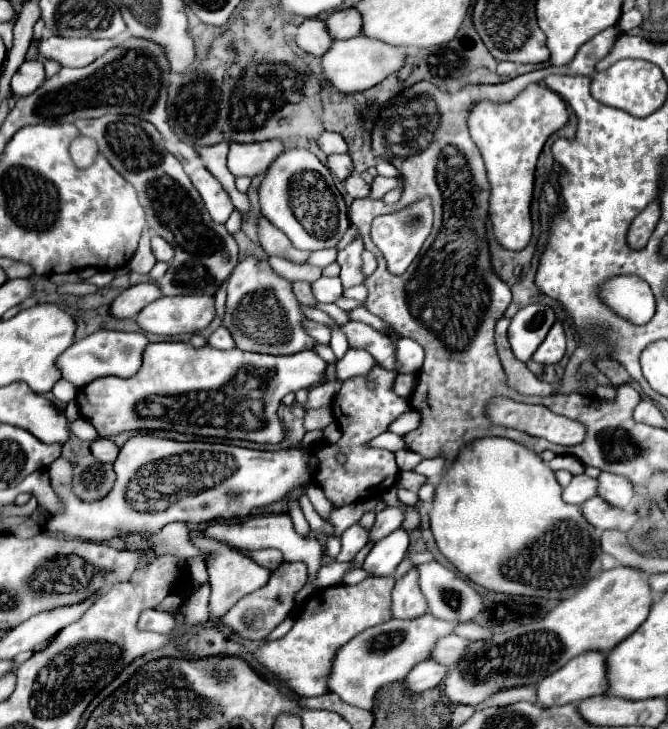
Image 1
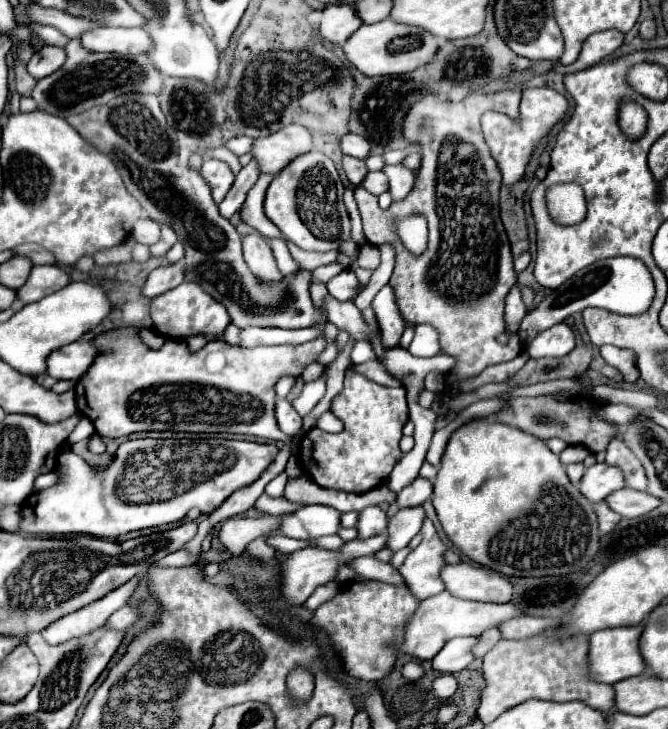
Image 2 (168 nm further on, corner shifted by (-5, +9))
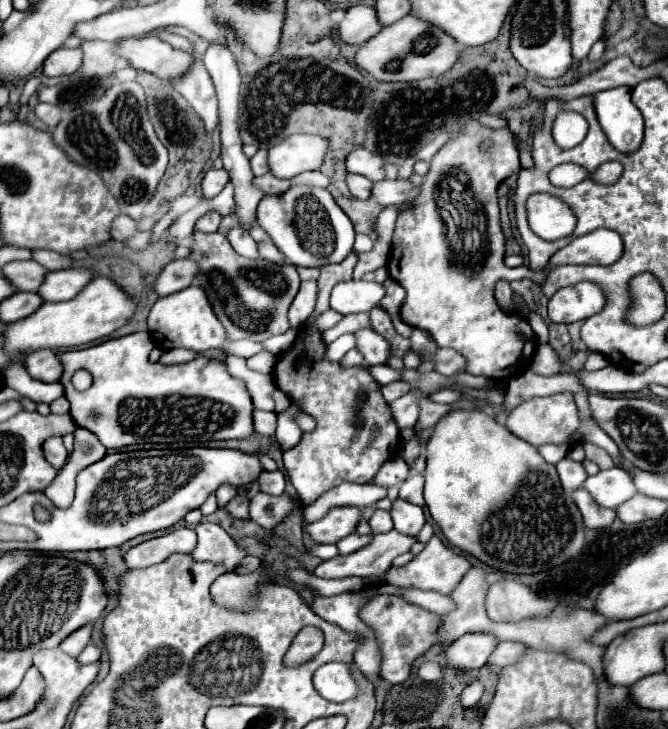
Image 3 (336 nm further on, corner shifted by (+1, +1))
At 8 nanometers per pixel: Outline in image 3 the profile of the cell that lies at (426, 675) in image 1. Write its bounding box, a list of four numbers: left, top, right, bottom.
[444,634,494,672]

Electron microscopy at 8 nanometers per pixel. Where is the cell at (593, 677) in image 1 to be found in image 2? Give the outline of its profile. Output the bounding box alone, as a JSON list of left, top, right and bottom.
[590,624,648,684]

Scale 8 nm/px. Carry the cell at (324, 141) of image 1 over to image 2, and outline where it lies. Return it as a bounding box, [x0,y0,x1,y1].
[342,134,370,160]

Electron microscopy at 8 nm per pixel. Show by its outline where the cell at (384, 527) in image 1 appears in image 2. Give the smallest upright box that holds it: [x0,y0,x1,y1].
[398,478,432,506]

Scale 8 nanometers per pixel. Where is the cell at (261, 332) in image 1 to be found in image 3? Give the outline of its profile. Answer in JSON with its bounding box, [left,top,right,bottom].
[228,226,260,260]

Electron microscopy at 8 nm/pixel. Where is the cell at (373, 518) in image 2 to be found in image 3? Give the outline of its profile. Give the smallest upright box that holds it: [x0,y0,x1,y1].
[368,510,392,536]

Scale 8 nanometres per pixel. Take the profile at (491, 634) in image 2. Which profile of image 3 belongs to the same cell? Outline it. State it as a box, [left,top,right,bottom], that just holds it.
[488,642,524,668]

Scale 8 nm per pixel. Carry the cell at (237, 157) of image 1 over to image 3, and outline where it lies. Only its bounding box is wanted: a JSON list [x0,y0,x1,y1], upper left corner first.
[268,134,326,178]

